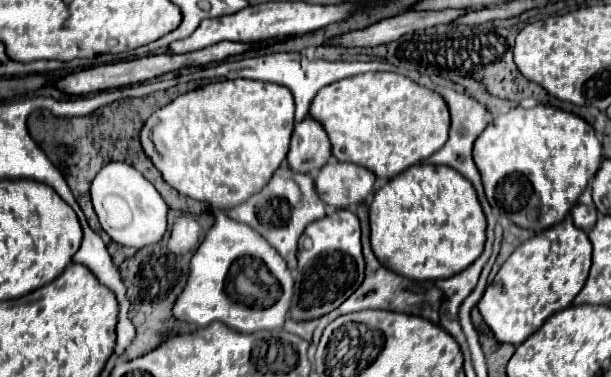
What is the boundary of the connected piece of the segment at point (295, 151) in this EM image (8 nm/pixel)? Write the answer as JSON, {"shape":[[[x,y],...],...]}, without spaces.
{"shape":[[[306,117],[296,123],[292,143],[288,151],[288,165],[300,173],[316,173],[332,155],[330,139],[322,123],[314,117]]]}

